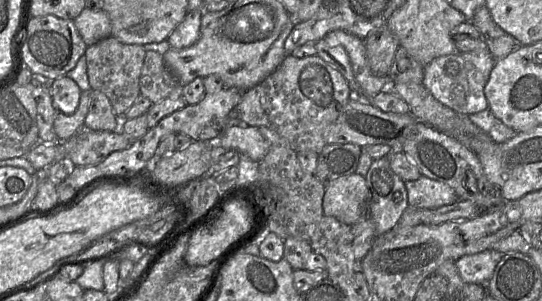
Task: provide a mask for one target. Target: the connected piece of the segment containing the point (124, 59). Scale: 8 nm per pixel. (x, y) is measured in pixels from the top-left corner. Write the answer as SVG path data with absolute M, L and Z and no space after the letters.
M109 36L87 46L84 53L91 90L104 93L110 100L114 113L120 121L140 94L140 75L146 51L143 45L124 44Z

